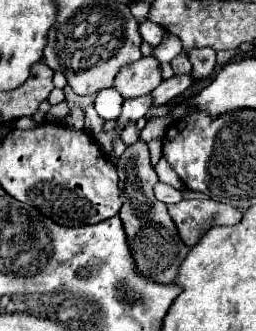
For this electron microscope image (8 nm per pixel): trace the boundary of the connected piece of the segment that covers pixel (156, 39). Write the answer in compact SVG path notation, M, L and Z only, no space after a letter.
M145 20L139 28L141 28L141 36L143 36L143 40L149 42L151 48L155 48L155 46L161 42L161 38L163 38L163 28L159 28L157 24Z

